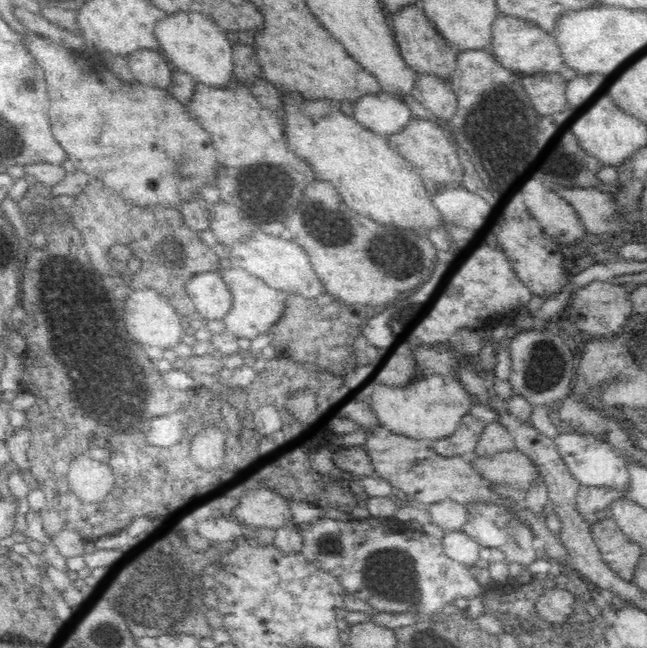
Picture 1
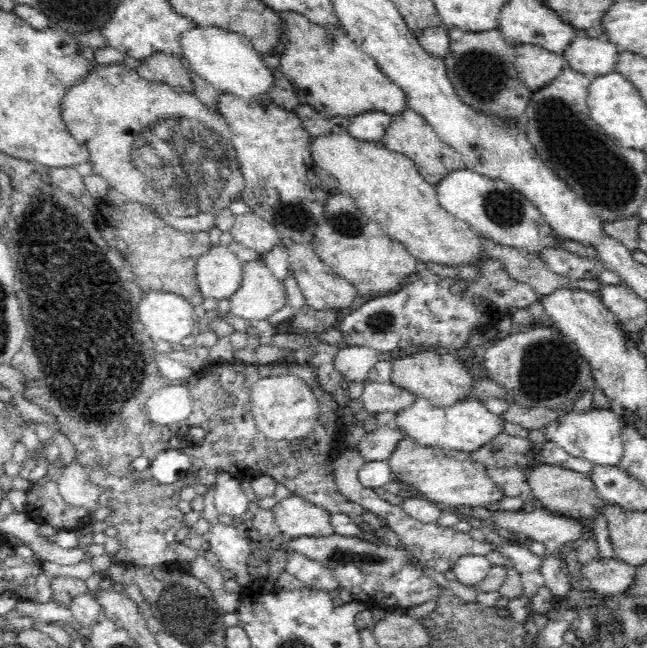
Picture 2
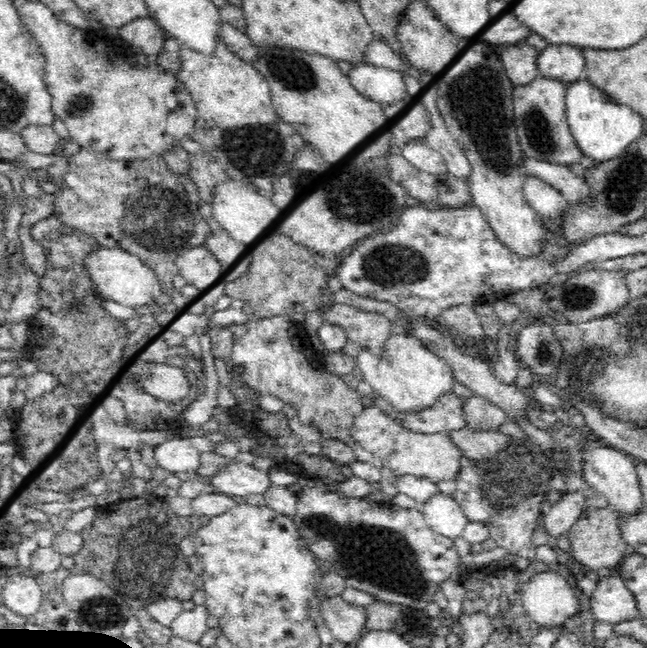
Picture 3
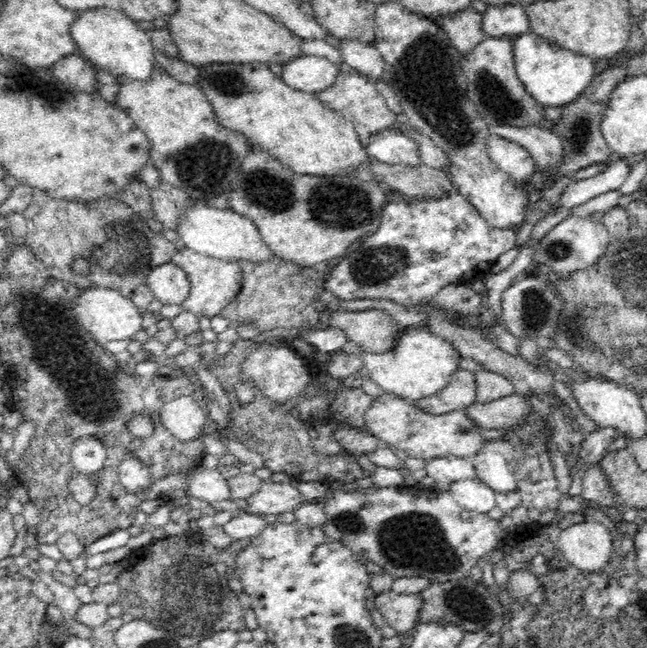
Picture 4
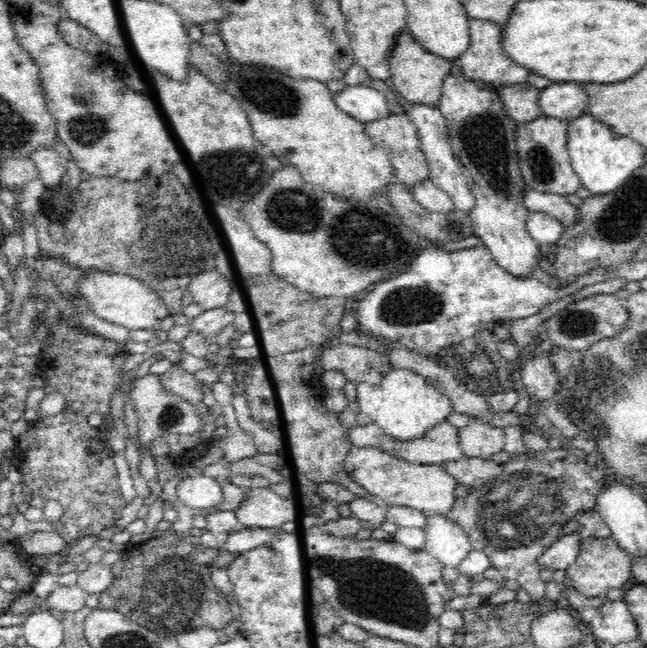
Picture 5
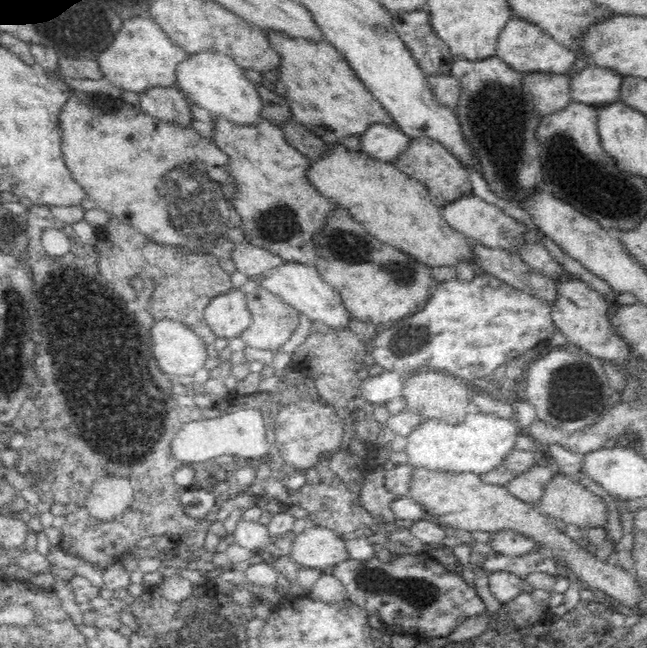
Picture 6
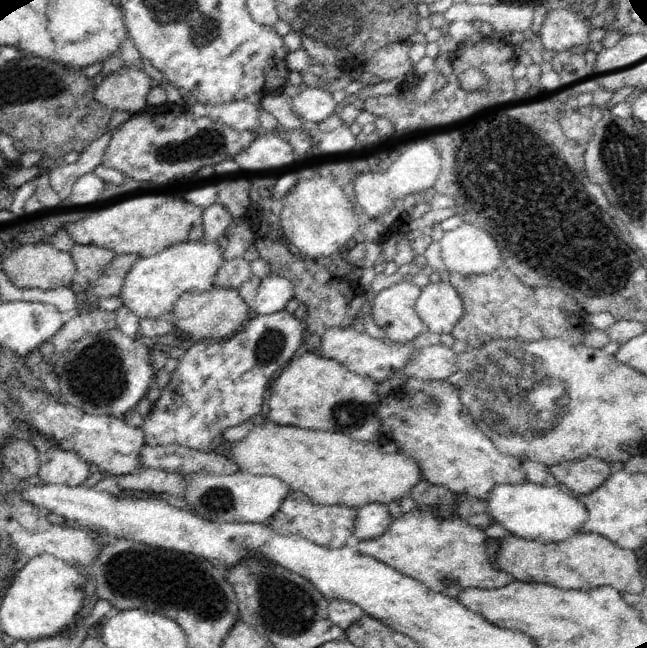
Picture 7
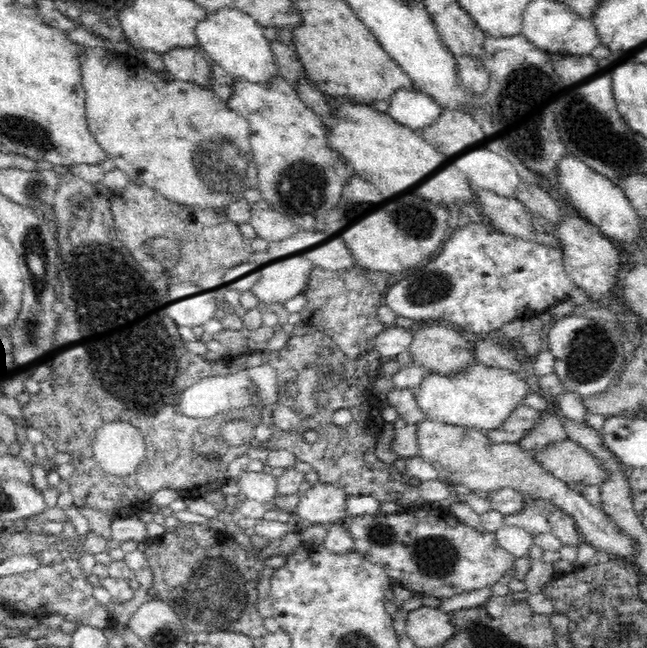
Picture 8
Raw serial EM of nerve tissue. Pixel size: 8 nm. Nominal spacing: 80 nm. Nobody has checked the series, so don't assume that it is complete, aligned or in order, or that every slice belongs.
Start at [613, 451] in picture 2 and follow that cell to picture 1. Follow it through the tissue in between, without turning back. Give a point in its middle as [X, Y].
[588, 458]

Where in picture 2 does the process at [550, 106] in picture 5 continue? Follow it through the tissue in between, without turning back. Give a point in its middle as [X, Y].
[596, 59]

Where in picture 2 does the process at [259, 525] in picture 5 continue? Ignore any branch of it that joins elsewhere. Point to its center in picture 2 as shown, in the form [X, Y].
[297, 518]

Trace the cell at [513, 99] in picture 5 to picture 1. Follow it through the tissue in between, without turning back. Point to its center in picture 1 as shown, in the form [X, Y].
[547, 94]

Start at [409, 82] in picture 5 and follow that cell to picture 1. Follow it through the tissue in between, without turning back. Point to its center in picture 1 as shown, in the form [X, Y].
[422, 49]

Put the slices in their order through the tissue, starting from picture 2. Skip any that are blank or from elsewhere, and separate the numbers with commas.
2, 7, 6, 8, 1, 4, 3, 5

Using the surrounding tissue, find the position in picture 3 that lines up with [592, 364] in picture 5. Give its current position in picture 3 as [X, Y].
[589, 338]

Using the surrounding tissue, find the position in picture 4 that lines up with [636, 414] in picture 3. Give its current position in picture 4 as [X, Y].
[637, 353]

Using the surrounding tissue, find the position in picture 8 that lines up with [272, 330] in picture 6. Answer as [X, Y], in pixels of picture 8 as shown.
[286, 280]

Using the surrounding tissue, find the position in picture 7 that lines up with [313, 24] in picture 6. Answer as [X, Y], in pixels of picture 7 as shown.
[486, 609]

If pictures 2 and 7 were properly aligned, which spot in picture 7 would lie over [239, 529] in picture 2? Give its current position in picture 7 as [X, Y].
[313, 122]

